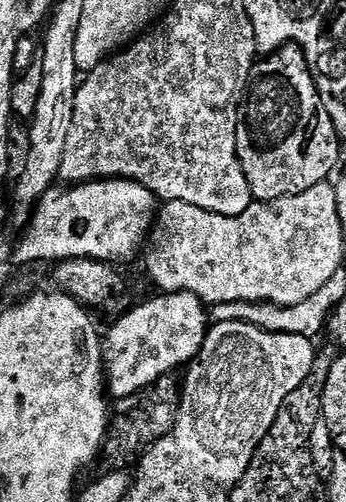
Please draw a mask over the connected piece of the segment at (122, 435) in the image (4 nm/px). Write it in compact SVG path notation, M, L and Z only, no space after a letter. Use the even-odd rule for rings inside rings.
M175 375L161 377L140 392L117 399L110 408L112 415L108 422L107 439L100 462L103 462L106 468L115 467L112 465L117 460L124 466L130 463L130 466L141 453L173 430L178 419L180 402L181 383Z

